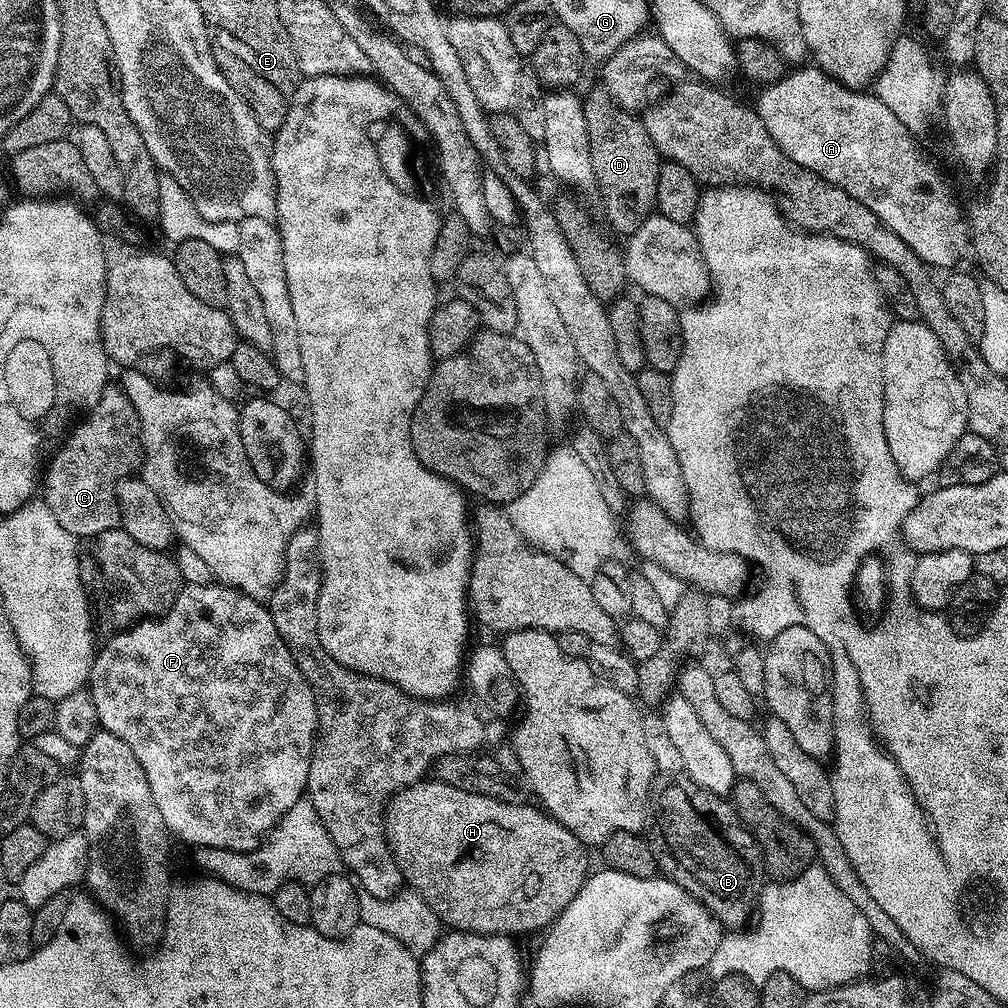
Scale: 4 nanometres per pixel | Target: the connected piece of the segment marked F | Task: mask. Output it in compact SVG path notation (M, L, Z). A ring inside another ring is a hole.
M219 582L206 586L184 584L169 612L159 618L149 618L125 627L117 636L105 642L104 649L95 653L87 687L94 698L94 708L98 710L99 727L114 734L114 738L122 738L122 742L134 750L134 758L138 758L138 766L142 766L146 782L150 782L150 794L154 794L154 802L158 802L162 822L166 822L169 832L177 841L185 840L192 844L193 849L210 846L251 852L253 848L260 847L290 806L305 795L312 748L316 744L316 699L312 687L298 670L296 659L290 654L286 642L282 642L282 634L278 634L278 626L274 626L274 618L268 613L267 607L245 592Z

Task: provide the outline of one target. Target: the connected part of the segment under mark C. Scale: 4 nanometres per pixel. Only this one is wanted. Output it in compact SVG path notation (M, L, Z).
M109 386L93 408L87 409L84 421L72 432L72 437L56 452L52 461L47 461L42 476L42 499L54 510L54 518L64 529L78 538L95 538L99 532L117 527L120 515L118 503L118 477L116 478L116 456L128 460L138 452L138 421L136 411L123 387Z

